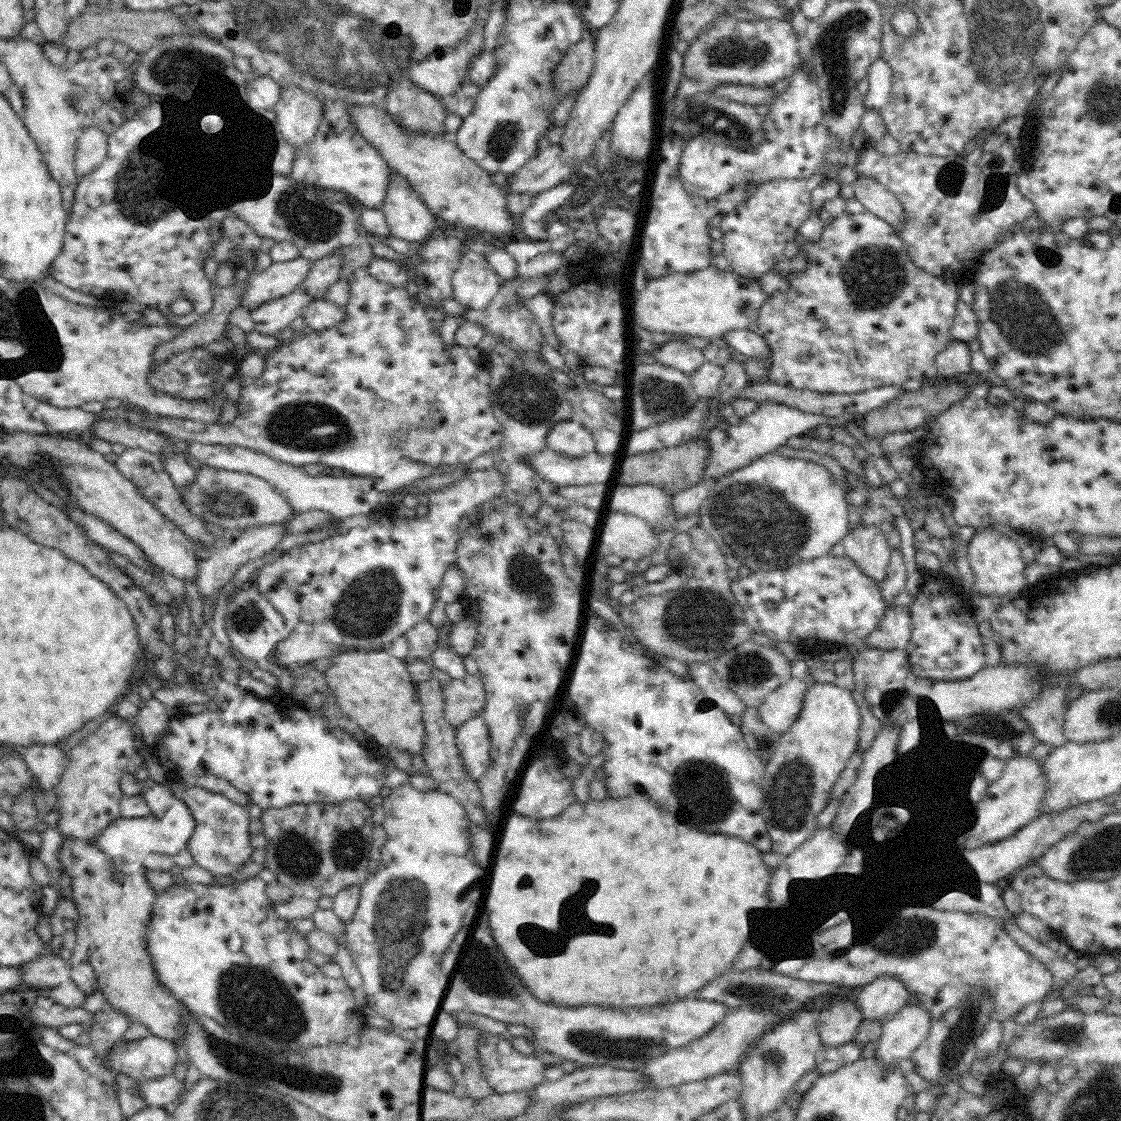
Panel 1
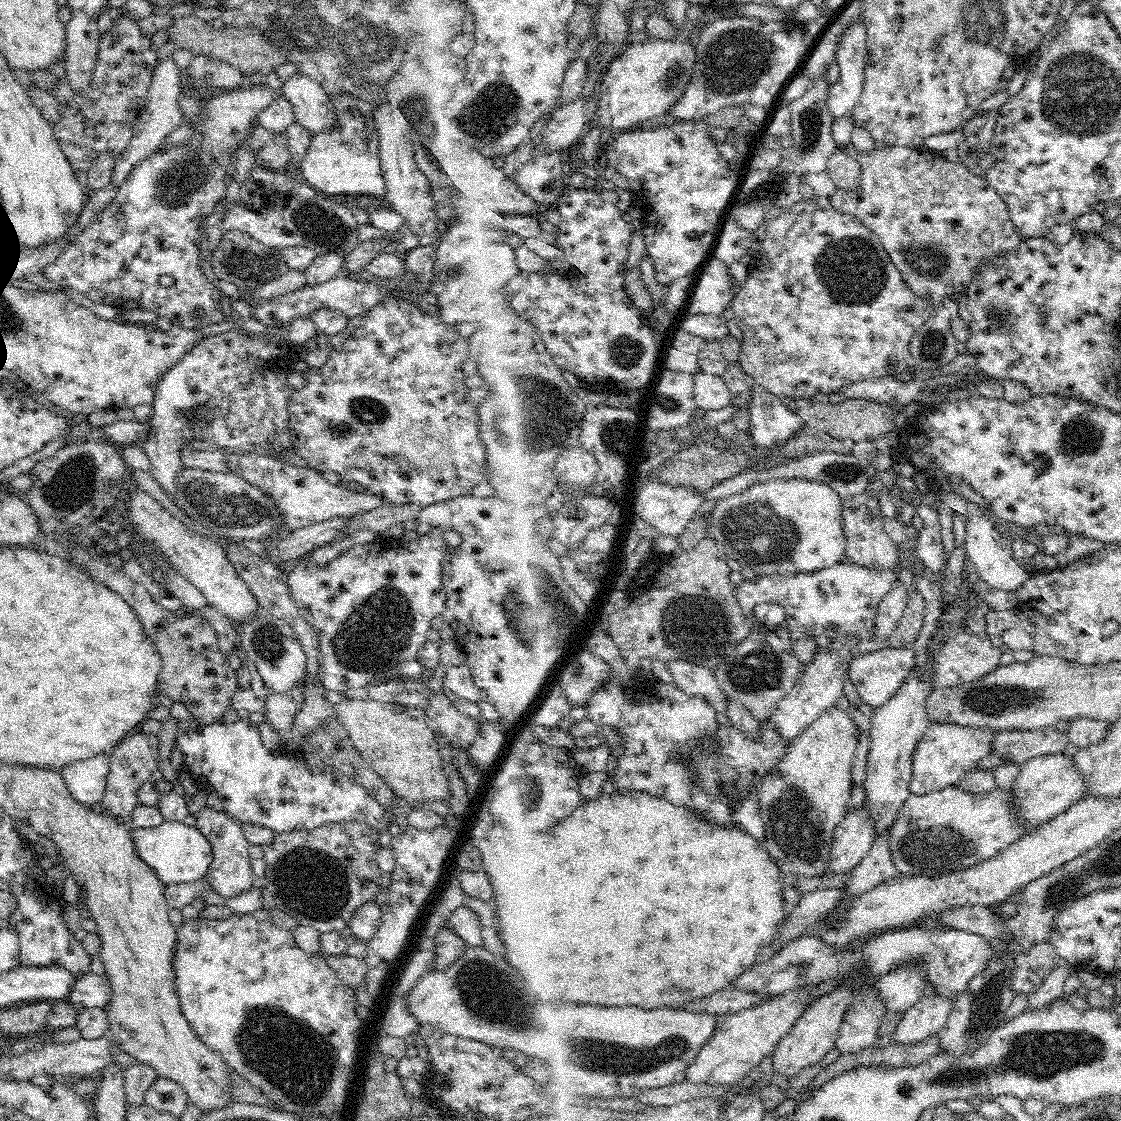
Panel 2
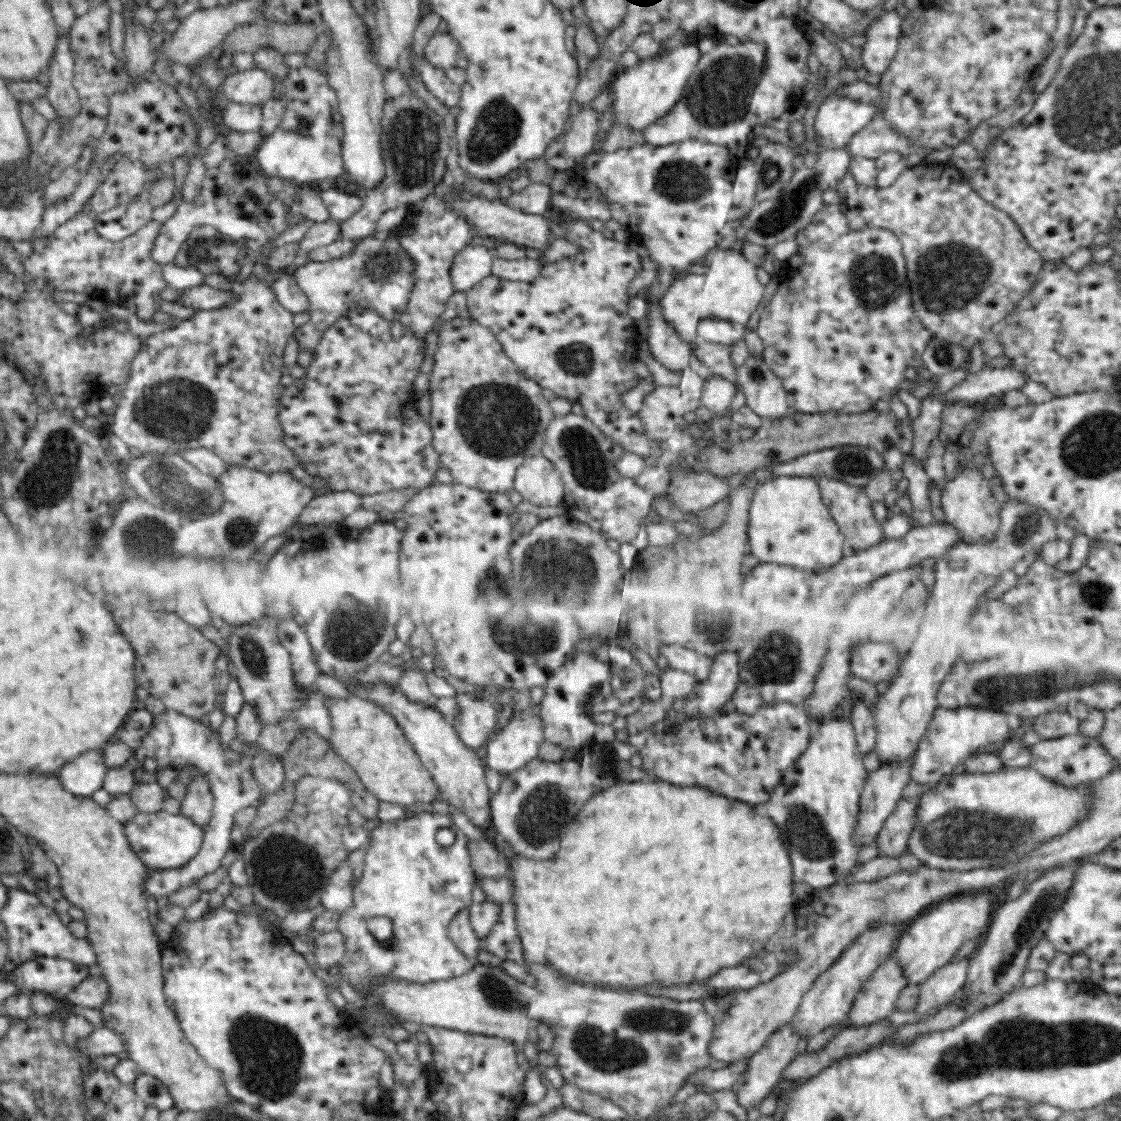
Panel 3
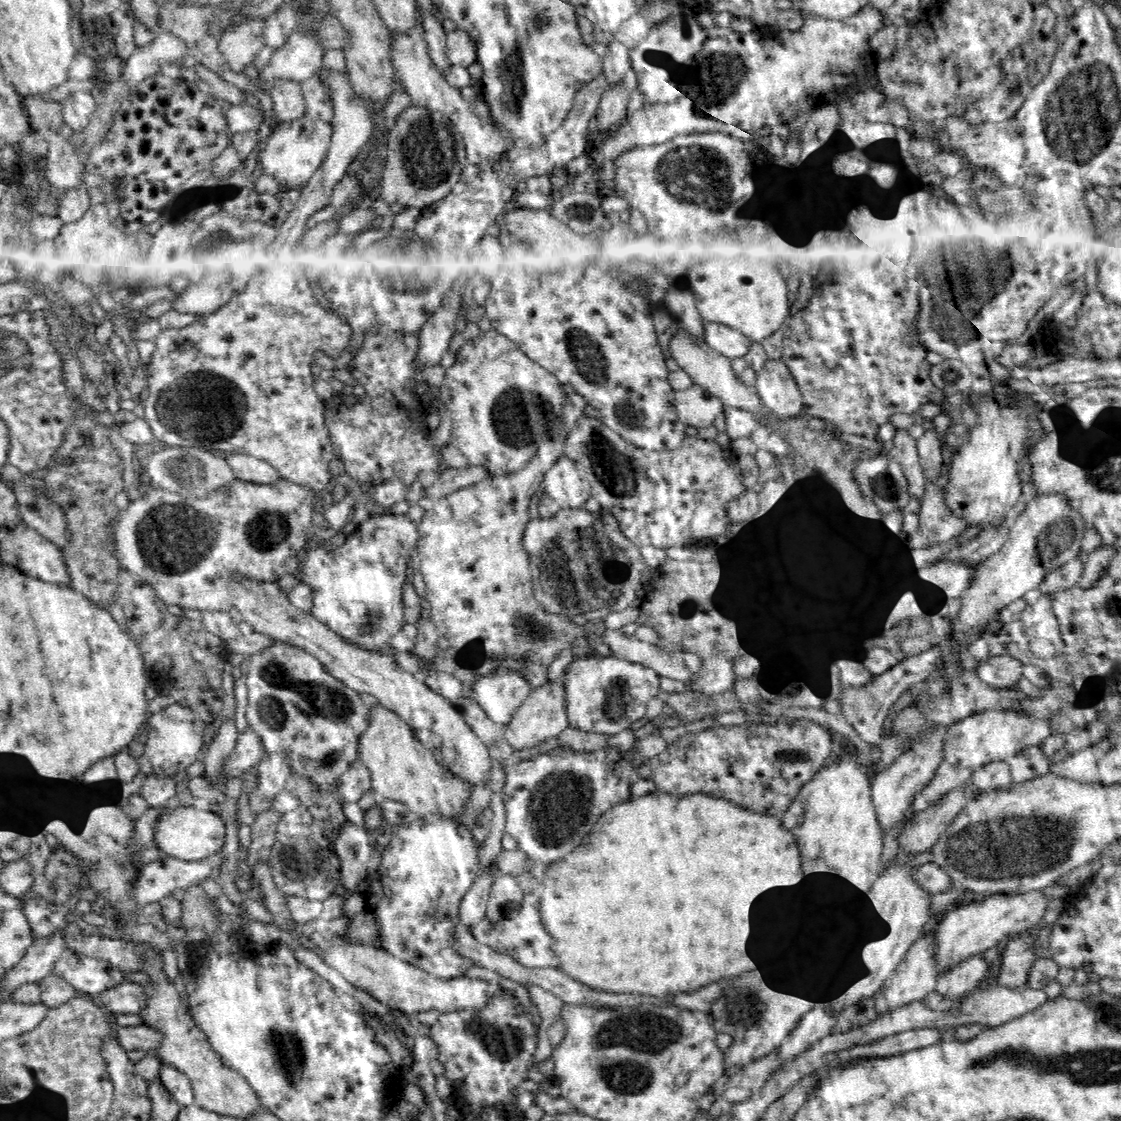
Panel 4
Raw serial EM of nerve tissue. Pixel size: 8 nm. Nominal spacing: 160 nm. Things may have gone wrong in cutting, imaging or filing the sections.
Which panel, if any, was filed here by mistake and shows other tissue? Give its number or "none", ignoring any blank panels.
none

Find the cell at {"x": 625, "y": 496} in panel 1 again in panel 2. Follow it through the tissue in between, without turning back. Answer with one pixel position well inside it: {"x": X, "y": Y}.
{"x": 670, "y": 508}

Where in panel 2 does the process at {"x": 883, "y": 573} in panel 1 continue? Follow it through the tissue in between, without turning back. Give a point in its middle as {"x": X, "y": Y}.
{"x": 869, "y": 546}

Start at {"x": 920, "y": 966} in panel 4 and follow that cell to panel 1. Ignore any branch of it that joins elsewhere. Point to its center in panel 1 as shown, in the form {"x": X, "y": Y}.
{"x": 837, "y": 1026}

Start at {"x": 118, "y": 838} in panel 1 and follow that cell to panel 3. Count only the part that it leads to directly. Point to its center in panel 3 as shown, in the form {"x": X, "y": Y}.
{"x": 164, "y": 841}

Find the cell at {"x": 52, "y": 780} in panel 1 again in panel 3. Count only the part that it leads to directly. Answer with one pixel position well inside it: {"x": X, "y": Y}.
{"x": 85, "y": 775}

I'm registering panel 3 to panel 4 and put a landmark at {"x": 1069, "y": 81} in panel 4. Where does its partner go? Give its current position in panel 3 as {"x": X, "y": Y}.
{"x": 1081, "y": 76}

